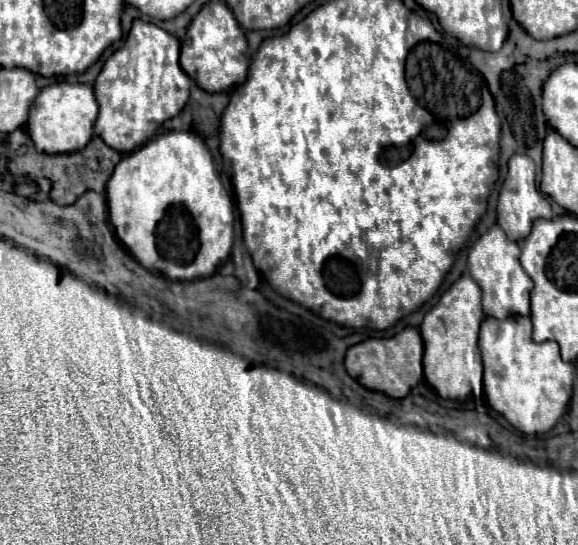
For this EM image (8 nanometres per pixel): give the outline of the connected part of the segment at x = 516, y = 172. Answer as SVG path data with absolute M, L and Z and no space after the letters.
M513 155L509 159L509 171L507 171L507 177L505 177L503 185L501 185L499 199L497 199L497 223L507 233L507 237L511 241L521 241L523 237L529 235L531 223L535 219L539 219L539 217L551 219L553 211L551 211L549 201L537 191L537 185L535 185L535 163L527 155Z

